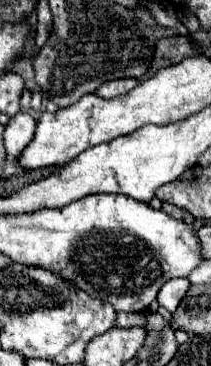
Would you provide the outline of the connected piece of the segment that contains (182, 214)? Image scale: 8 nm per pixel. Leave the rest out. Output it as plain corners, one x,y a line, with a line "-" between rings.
164,203
162,205
162,209
166,211
166,213
170,213
172,217
176,217
176,219
180,219
180,221
184,221
184,223
194,223
194,217
188,213
188,211
182,211
182,209
178,209
178,207
174,207
174,205
168,205
168,203

